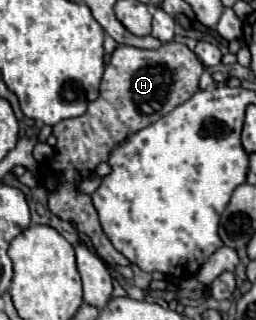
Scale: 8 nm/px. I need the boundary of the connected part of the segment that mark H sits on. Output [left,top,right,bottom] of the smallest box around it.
[47,42,201,264]

